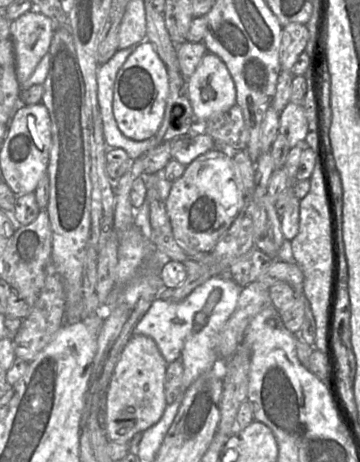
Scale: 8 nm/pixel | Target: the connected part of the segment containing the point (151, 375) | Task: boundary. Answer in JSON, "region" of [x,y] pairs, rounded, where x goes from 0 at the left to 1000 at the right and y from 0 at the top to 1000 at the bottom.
{"region":[[[364,727],[294,846],[292,937],[306,955],[358,959],[372,942],[397,937],[444,909],[464,877],[456,855],[464,788],[419,729]]]}

